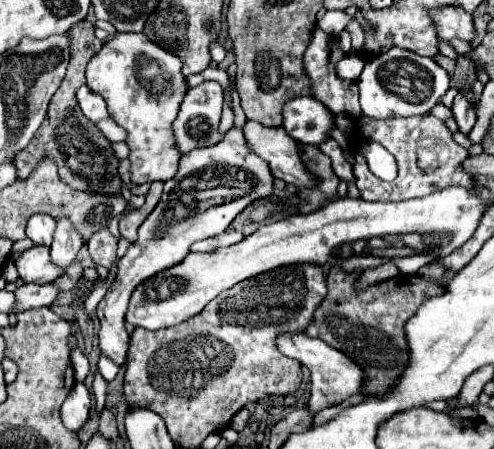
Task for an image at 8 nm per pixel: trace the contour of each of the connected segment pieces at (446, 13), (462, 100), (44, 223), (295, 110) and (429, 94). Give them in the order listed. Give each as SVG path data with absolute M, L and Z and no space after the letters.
M442 8L440 12L434 12L434 24L438 24L440 40L448 44L456 38L472 42L476 36L472 14L466 14L460 8Z
M462 92L454 98L452 112L454 112L454 120L460 128L460 132L470 132L476 122L476 112L474 112L474 106L468 102L468 98Z
M34 216L28 220L26 226L26 236L34 242L34 244L42 244L42 246L50 246L54 240L54 230L56 230L56 220L50 216Z
M300 96L298 100L286 102L282 126L296 142L318 146L330 138L334 114L322 102L310 96Z
M390 48L366 62L358 76L360 106L364 116L394 118L394 116L420 116L430 112L450 88L450 74L432 58L420 56L404 48Z

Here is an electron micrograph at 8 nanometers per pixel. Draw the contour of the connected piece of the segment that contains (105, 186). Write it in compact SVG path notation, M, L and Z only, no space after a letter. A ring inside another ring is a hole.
M88 20L70 28L68 40L70 40L68 72L60 88L50 100L46 118L40 126L40 136L36 136L36 146L42 148L46 158L54 160L54 164L58 166L60 178L70 188L96 192L96 194L108 194L108 196L120 196L120 190L122 190L122 180L118 174L120 160L116 158L112 150L112 142L106 140L106 136L96 128L94 122L82 116L82 110L78 108L78 100L76 100L76 90L82 84L86 84L86 78L84 78L86 60L90 60L90 56L94 56L94 52L102 48L102 42L94 36L94 24L90 24Z

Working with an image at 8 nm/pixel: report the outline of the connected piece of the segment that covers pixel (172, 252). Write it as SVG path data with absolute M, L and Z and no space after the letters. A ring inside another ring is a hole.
M230 128L226 136L208 148L196 148L180 158L180 166L174 178L164 182L164 192L158 202L158 206L152 210L152 214L144 220L144 224L138 228L138 238L132 242L126 250L126 254L118 260L116 280L112 282L110 290L102 298L102 302L96 308L96 314L100 318L100 350L110 356L116 364L124 364L126 350L128 350L128 332L124 328L124 314L128 308L128 300L138 284L148 280L150 276L156 276L158 272L176 266L182 262L190 246L196 240L212 238L224 232L230 222L256 198L266 198L272 194L272 174L268 164L250 152L244 144L242 128ZM224 182L230 182L230 190L240 190L240 196L228 202L228 188ZM176 198L180 198L178 204L184 204L186 210L198 210L184 220L178 220L174 224L164 222L164 212L176 204Z

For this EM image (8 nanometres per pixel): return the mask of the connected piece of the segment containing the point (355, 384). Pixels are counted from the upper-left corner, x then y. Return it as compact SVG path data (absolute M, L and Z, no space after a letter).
M282 334L276 340L278 348L284 352L284 356L296 358L300 364L304 364L310 370L310 382L312 382L312 398L308 402L308 412L310 414L318 414L324 408L342 404L344 400L348 400L354 394L362 392L364 386L364 370L346 354L342 354L340 350L334 350L330 346L326 346L322 340L318 338L310 338L306 334Z

